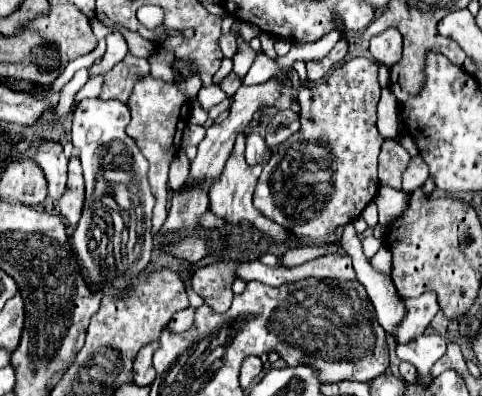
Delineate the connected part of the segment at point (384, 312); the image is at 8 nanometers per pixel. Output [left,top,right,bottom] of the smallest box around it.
[342,223,404,335]

